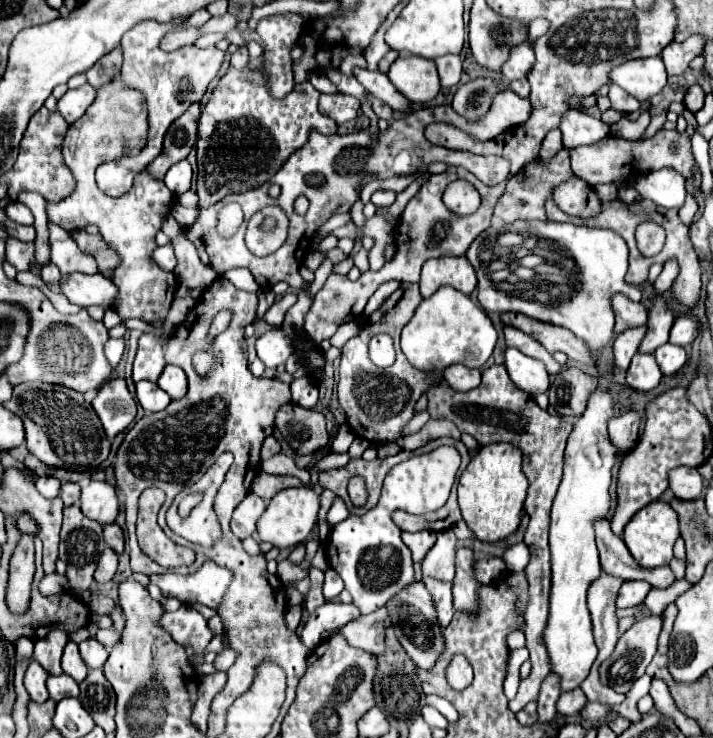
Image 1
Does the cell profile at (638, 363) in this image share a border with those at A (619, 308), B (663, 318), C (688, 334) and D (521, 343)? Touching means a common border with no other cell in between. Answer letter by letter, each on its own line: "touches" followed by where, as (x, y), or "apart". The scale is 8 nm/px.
A: apart
B: touches (644, 353)
C: apart
D: apart

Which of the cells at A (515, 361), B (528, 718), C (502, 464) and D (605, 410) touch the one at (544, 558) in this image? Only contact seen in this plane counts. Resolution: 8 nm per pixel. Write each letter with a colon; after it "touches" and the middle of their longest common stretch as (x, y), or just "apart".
A: touches (515, 383)
B: touches (525, 705)
C: touches (522, 461)
D: touches (550, 551)

